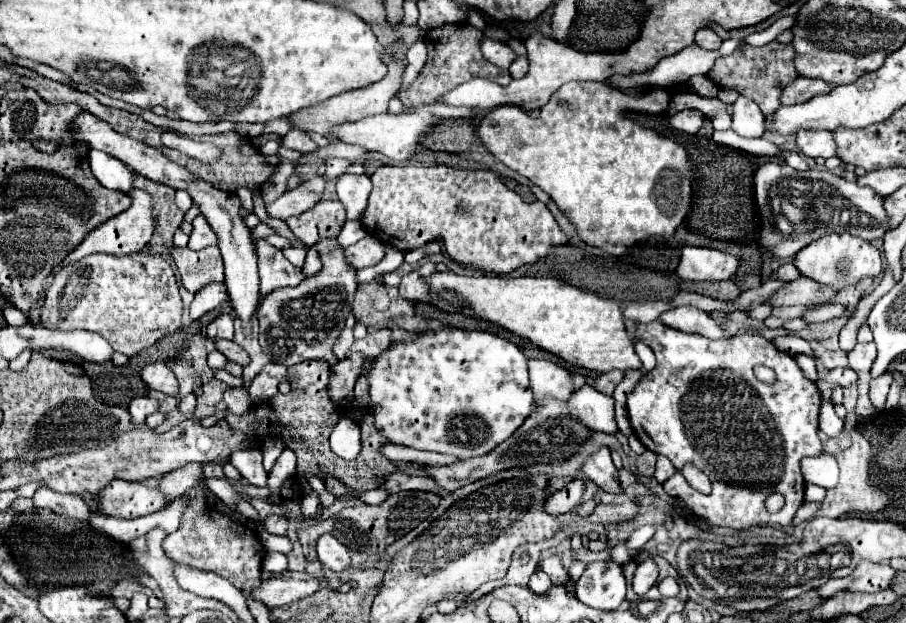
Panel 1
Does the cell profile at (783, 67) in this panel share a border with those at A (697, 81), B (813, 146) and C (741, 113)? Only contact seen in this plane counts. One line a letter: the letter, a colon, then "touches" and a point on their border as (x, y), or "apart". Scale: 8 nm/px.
A: touches (713, 81)
B: apart
C: touches (755, 102)

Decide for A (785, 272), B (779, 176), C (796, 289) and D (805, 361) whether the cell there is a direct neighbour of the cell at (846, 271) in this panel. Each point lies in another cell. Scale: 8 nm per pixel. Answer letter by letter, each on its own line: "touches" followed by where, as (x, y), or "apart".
A: touches (796, 267)
B: touches (830, 234)
C: touches (819, 282)
D: apart

